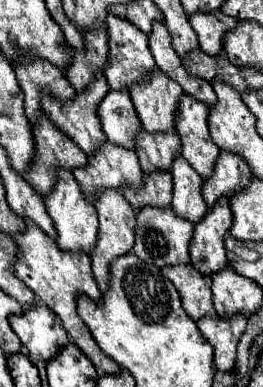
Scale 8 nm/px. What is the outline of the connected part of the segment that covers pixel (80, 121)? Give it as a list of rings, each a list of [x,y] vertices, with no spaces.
[[[97,76],[81,96],[73,98],[73,104],[57,104],[57,100],[43,100],[43,108],[51,122],[65,132],[87,156],[93,154],[103,142],[105,134],[97,118],[97,106],[109,92],[109,84],[103,76]]]

